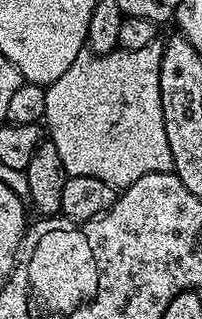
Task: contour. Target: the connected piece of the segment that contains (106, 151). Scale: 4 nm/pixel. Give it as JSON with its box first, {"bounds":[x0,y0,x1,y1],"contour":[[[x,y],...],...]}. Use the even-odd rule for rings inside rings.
{"bounds":[45,41,175,189],"contour":[[[159,41],[145,45],[145,49],[133,49],[132,51],[116,49],[110,51],[108,55],[98,57],[92,55],[90,50],[85,49],[79,54],[77,61],[73,61],[73,65],[69,65],[69,69],[65,69],[65,73],[61,73],[61,77],[57,77],[57,81],[49,84],[45,93],[45,127],[49,132],[49,142],[57,145],[57,153],[61,153],[61,161],[68,176],[97,177],[97,181],[105,181],[113,188],[122,189],[133,185],[133,181],[141,181],[141,177],[145,177],[149,173],[161,173],[174,168],[175,162],[173,153],[169,149],[169,137],[165,137],[165,117],[161,113],[162,57],[163,43]]]}

